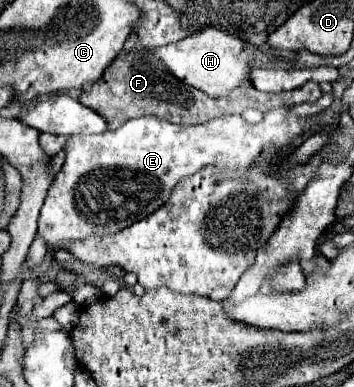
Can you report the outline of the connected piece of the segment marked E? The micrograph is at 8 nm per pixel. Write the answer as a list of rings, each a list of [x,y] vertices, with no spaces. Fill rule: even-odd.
[[[282,105],[282,107],[270,109],[268,113],[264,113],[264,119],[262,119],[260,123],[256,123],[256,125],[252,125],[252,123],[244,121],[240,115],[216,117],[216,119],[212,119],[212,121],[204,123],[204,125],[192,125],[192,127],[174,125],[174,123],[168,123],[168,121],[164,121],[164,119],[144,115],[144,117],[138,117],[138,119],[130,119],[130,121],[126,121],[126,123],[124,123],[122,127],[118,127],[116,131],[106,131],[106,133],[100,133],[100,135],[74,135],[74,137],[70,137],[70,139],[68,139],[68,143],[66,143],[66,147],[64,147],[66,163],[64,163],[62,171],[56,175],[54,183],[50,185],[48,195],[46,195],[46,201],[44,201],[44,205],[42,205],[40,219],[38,219],[38,235],[40,235],[40,237],[44,237],[48,245],[60,245],[60,243],[66,243],[66,241],[78,241],[78,239],[84,239],[84,237],[90,237],[90,235],[100,235],[100,231],[104,231],[104,233],[116,233],[116,231],[120,231],[120,229],[130,227],[134,221],[144,219],[144,215],[150,215],[152,211],[160,209],[160,207],[168,201],[168,197],[170,197],[172,189],[178,185],[178,181],[182,181],[184,177],[194,175],[198,169],[204,169],[206,165],[214,165],[214,167],[218,167],[218,169],[222,169],[222,171],[232,171],[232,173],[244,171],[244,169],[248,169],[248,167],[252,167],[252,165],[258,165],[258,161],[262,161],[262,159],[264,159],[264,161],[270,161],[274,155],[278,155],[278,151],[282,151],[282,149],[286,149],[286,147],[296,145],[296,143],[298,143],[304,135],[308,135],[308,133],[314,133],[314,131],[318,131],[318,129],[322,129],[322,127],[332,125],[332,119],[334,119],[334,111],[332,111],[332,109],[322,111],[322,113],[318,113],[318,115],[312,115],[312,117],[300,117],[300,115],[294,115],[294,113],[290,113],[290,109],[292,109],[290,105]]]

